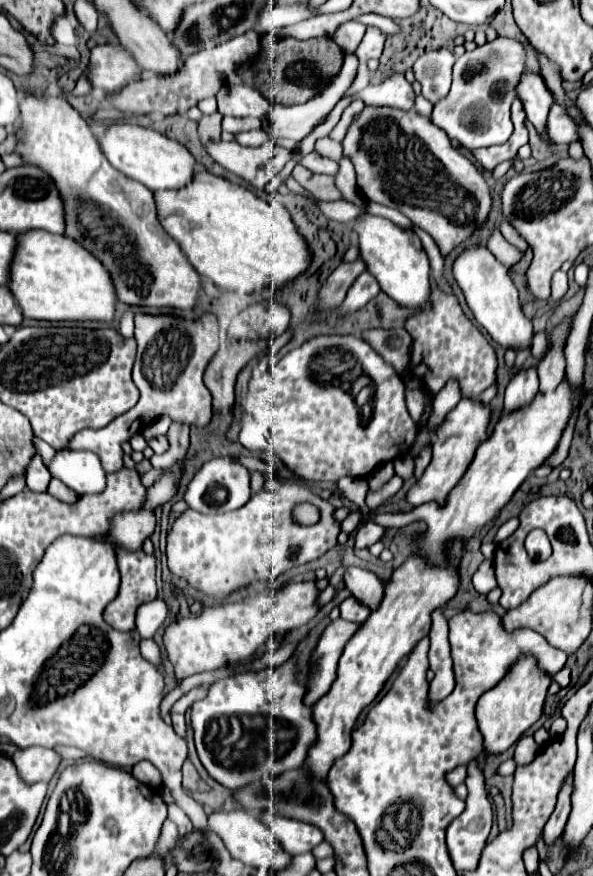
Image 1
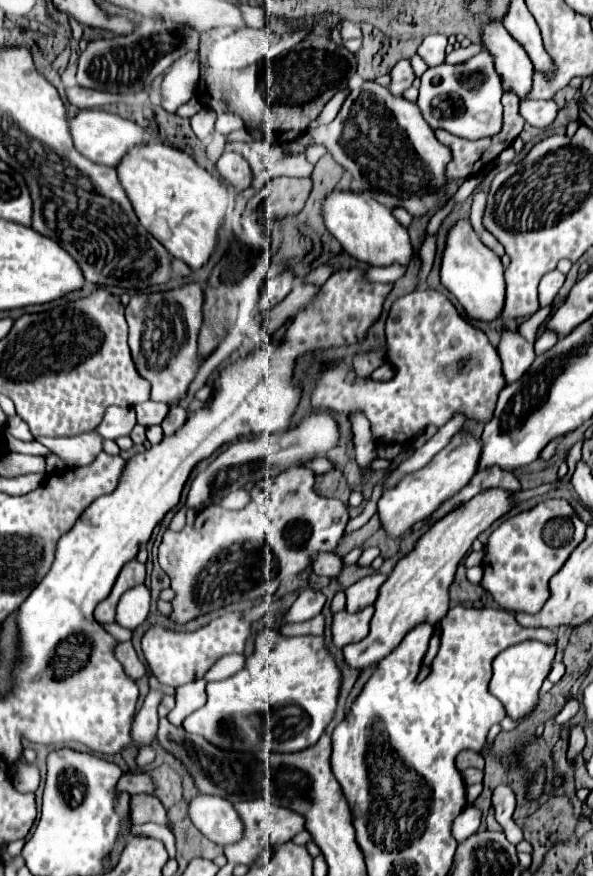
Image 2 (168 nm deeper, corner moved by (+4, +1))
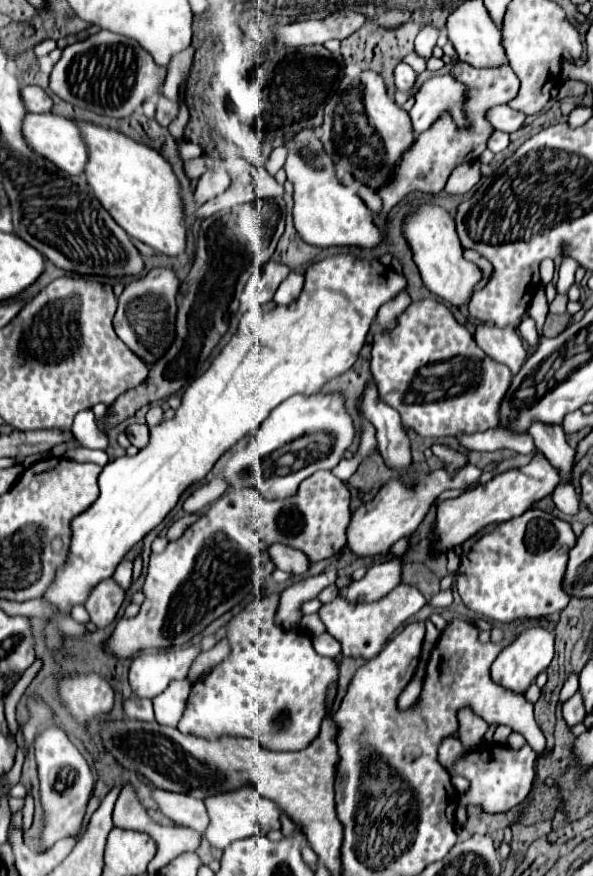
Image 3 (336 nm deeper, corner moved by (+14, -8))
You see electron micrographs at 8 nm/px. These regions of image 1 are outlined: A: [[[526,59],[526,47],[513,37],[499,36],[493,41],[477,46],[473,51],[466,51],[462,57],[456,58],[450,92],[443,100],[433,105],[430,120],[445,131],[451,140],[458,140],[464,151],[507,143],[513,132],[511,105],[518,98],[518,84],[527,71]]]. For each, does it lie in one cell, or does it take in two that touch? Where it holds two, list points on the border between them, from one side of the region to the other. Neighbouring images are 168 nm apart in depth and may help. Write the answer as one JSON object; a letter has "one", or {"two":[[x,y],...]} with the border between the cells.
{"A":"one"}

